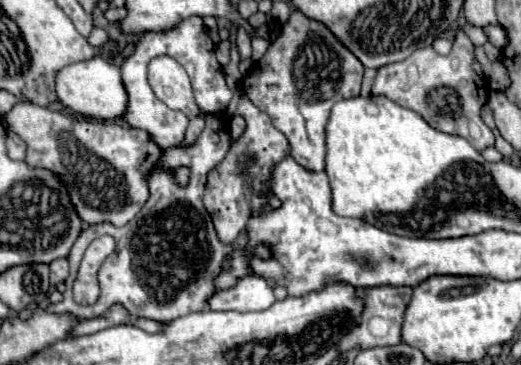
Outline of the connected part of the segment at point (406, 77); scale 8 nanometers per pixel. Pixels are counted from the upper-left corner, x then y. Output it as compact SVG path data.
M459 31L453 45L457 47L447 57L441 57L431 45L427 45L411 53L407 61L383 65L383 69L377 71L371 93L385 95L401 107L419 113L437 131L465 137L477 151L481 151L495 143L491 129L479 117L479 111L485 103L483 99L487 95L485 81L471 69L471 61L475 59L475 55L469 37L463 31Z

